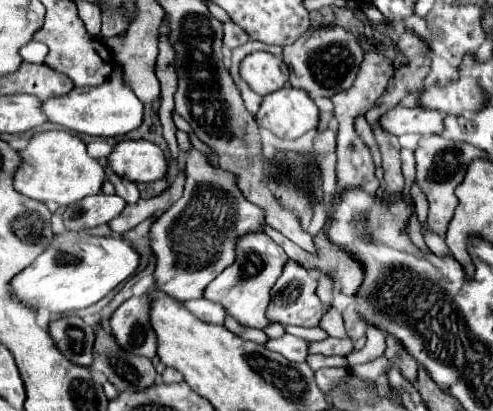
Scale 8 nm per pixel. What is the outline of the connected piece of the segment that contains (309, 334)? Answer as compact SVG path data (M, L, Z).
M287 326L285 331L306 341L324 340L328 335L318 326L313 328Z

